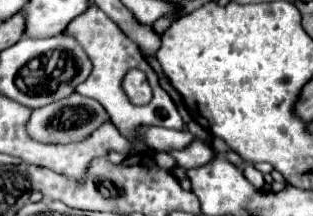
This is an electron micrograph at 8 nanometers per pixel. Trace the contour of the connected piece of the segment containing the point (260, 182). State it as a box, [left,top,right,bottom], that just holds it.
[243,165,265,189]

